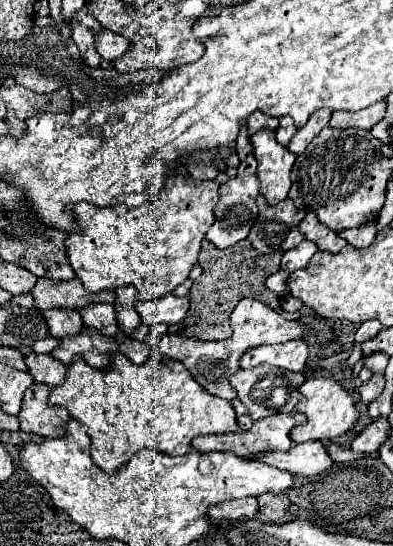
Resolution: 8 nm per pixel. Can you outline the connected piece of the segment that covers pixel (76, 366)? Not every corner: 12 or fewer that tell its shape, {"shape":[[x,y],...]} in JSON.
{"shape":[[74,358],[48,402],[98,468],[142,448],[182,456],[236,432],[228,400],[176,360]]}

